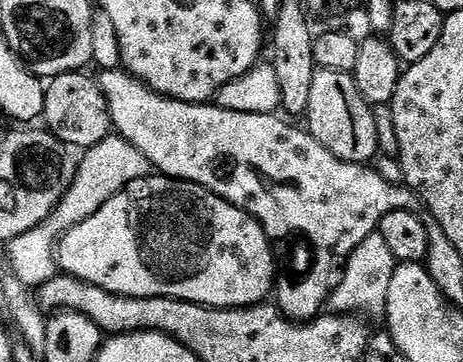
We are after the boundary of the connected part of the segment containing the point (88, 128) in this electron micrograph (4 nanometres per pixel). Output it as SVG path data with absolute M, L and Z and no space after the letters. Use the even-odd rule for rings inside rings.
M70 71L64 75L56 75L46 84L42 122L46 130L72 149L96 147L113 131L105 93L101 93L98 82L92 76L90 79L83 71Z

